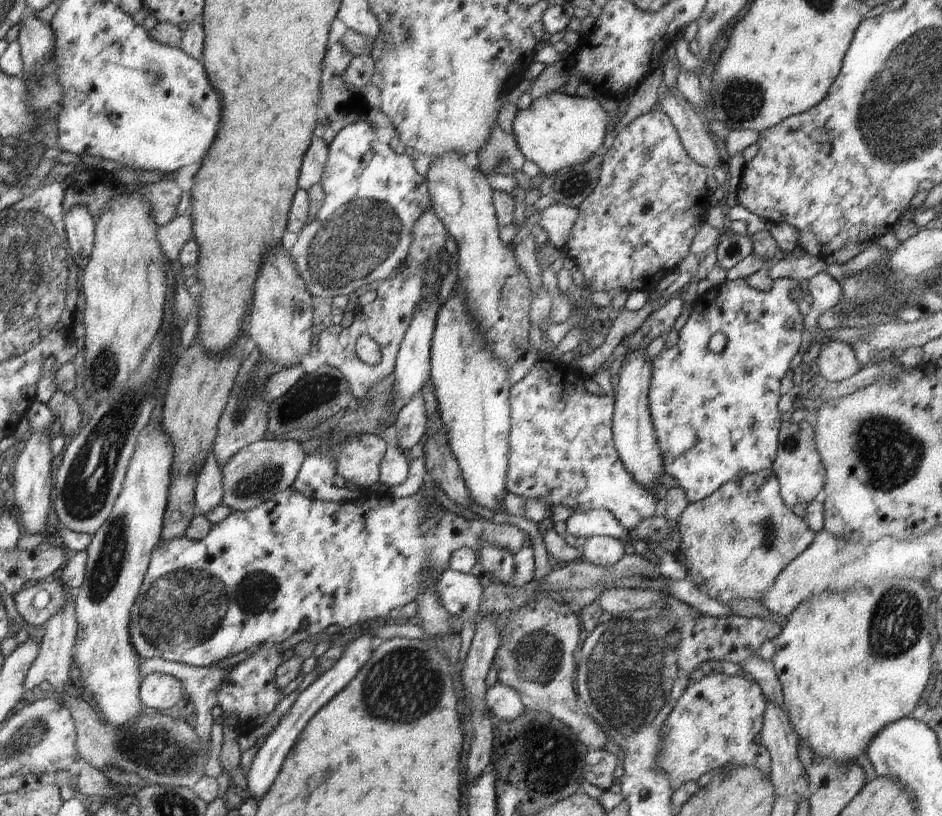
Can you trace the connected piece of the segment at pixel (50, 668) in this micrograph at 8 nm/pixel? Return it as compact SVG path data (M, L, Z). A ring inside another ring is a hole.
M74 596L70 598L70 602L64 606L58 614L52 616L43 625L42 642L40 642L40 652L38 657L30 666L27 676L24 680L24 690L32 690L35 686L39 686L44 680L52 684L54 692L60 692L66 686L71 686L71 679L68 677L68 658L72 656L74 644L77 634L76 614L74 606Z

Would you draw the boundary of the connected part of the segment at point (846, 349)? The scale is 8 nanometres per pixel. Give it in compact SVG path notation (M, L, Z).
M831 339L820 341L818 345L820 352L813 364L816 368L814 373L822 375L824 379L842 382L862 369L850 345Z

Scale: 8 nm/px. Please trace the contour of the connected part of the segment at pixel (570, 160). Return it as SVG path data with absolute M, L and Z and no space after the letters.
M552 92L534 100L527 110L519 110L512 128L518 148L526 161L534 162L542 174L552 176L565 168L584 164L596 153L600 153L604 146L608 124L608 114L596 99Z

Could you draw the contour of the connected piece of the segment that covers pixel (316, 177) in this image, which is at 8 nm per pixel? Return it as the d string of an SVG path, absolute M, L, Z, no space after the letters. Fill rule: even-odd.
M317 137L312 138L300 168L298 178L299 189L307 192L312 186L320 183L328 156L329 146L324 143L324 140L320 140Z

